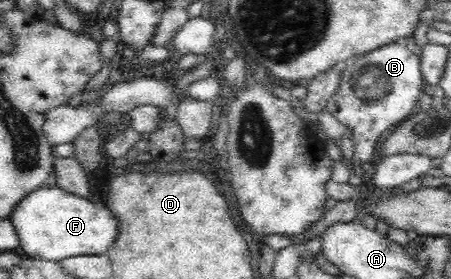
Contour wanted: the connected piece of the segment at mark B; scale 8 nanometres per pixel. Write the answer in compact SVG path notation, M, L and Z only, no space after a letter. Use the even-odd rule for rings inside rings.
M398 43L372 50L346 61L337 92L329 98L326 107L347 130L351 130L354 158L360 164L377 158L377 142L385 130L407 119L418 109L424 90L419 57L416 49Z

